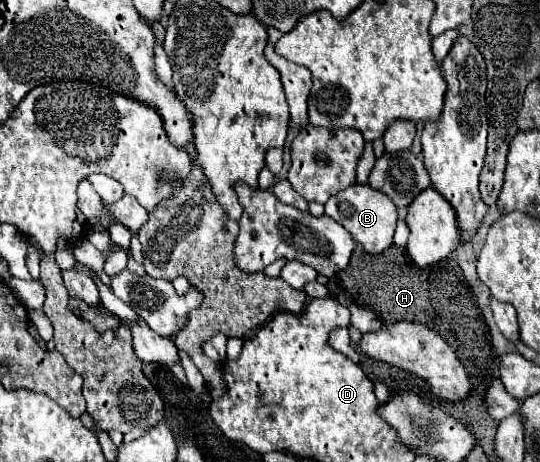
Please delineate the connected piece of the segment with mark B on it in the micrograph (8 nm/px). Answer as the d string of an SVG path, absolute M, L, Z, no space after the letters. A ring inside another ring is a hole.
M353 184L347 190L331 196L325 204L325 214L335 222L339 222L353 236L353 240L359 242L363 250L369 254L379 254L393 242L397 208L395 204L391 204L391 200L387 200L387 196L381 196L381 192L375 192L367 184Z

